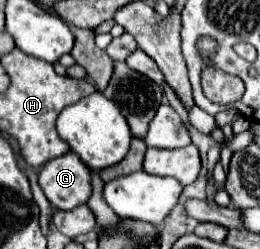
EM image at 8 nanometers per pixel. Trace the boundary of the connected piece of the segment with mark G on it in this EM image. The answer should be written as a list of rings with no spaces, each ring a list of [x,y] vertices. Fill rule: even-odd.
[[[74,152],[48,160],[38,172],[38,184],[56,210],[72,210],[86,204],[92,194],[90,170]]]

